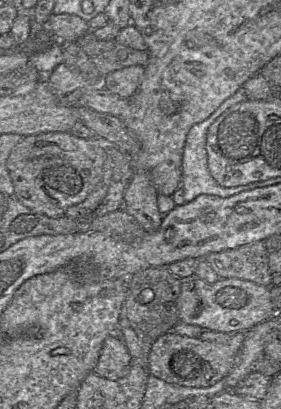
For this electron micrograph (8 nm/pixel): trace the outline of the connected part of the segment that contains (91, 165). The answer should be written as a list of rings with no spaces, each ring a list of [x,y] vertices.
[[[45,132],[22,137],[7,159],[14,195],[21,204],[35,213],[59,218],[65,211],[84,201],[99,183],[106,159],[106,144],[99,138],[84,139],[68,132]]]

